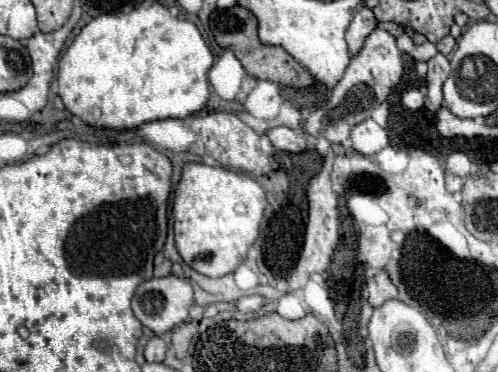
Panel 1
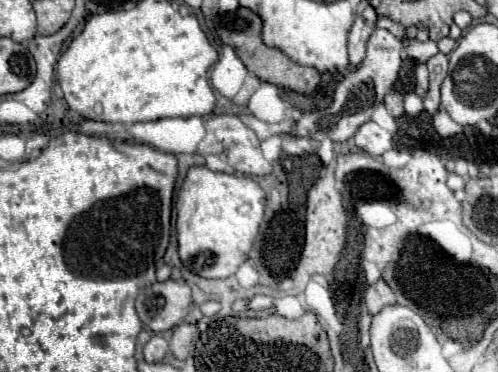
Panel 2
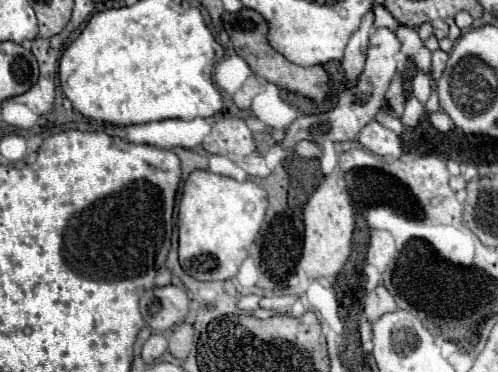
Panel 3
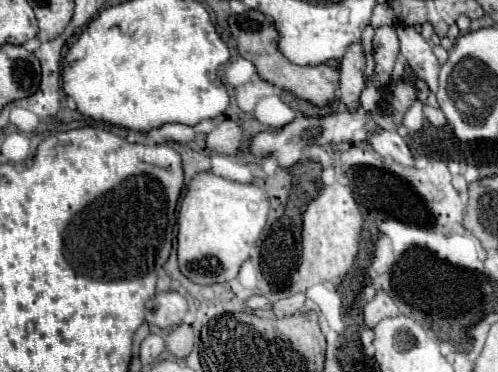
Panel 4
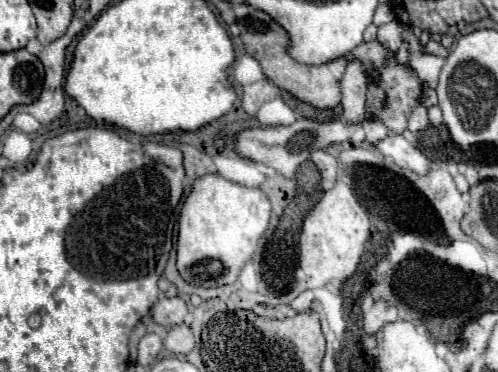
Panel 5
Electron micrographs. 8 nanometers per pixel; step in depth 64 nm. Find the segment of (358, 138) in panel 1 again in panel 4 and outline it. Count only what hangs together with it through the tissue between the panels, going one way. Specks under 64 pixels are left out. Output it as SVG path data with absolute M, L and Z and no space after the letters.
M382 132L382 134L374 134L366 140L380 156L390 156L396 158L398 164L402 166L416 166L416 158L412 154L412 150L408 148L408 144L404 142L404 138L398 132Z

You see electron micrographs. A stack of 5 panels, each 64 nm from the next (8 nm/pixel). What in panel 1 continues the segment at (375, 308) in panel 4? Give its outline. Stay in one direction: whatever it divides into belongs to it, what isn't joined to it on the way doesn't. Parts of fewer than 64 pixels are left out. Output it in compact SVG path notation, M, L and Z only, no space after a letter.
M384 270L376 278L368 280L366 288L368 288L368 302L372 308L378 308L380 304L384 304L384 300L392 300L398 294L396 286L390 282L390 278Z

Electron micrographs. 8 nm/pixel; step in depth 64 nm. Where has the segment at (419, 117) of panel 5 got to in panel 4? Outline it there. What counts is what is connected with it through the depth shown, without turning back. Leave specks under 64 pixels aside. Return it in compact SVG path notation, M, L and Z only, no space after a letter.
M416 100L416 102L412 104L412 108L406 112L406 116L404 116L404 126L406 126L410 132L416 132L416 130L422 128L422 124L424 124L424 112L422 112L422 108L424 108L424 104L422 104L420 100Z

